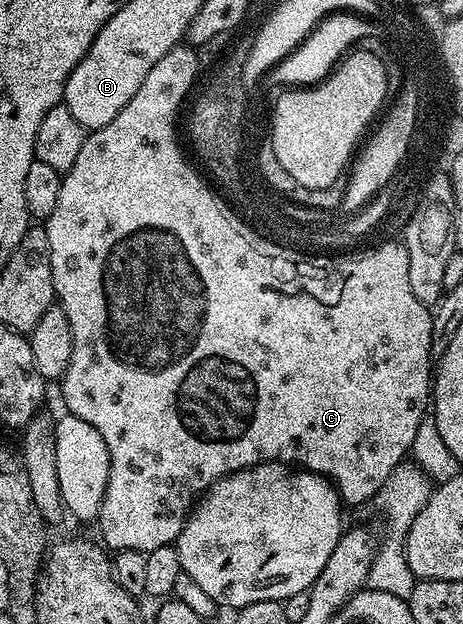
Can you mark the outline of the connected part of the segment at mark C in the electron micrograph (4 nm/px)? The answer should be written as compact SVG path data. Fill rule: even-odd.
M178 46L171 49L163 58L159 58L159 62L155 62L151 74L147 74L143 86L139 86L135 98L131 98L131 102L127 102L127 106L123 108L120 114L107 126L90 131L86 135L83 150L79 150L79 158L75 158L75 166L71 166L71 170L62 175L59 202L55 202L55 210L43 224L47 234L49 249L51 250L53 290L56 299L59 301L59 307L67 314L69 325L71 326L71 338L73 339L71 362L67 366L65 375L59 381L61 396L65 399L64 411L70 416L95 426L95 430L99 430L99 434L103 434L103 442L107 442L107 450L111 458L111 474L107 484L107 494L103 498L99 525L101 524L101 536L105 539L106 546L113 548L112 551L114 553L143 552L148 554L160 548L170 547L183 530L185 521L188 520L189 514L193 511L195 505L218 480L224 480L236 472L255 468L258 465L270 462L280 461L282 465L296 466L298 469L314 472L319 476L325 477L326 480L335 485L337 491L341 494L342 501L346 505L365 504L368 500L370 503L377 493L381 491L389 475L410 455L410 448L415 441L415 434L416 430L419 429L420 420L425 417L431 408L431 381L435 375L433 312L430 311L426 304L419 302L419 298L415 298L415 294L411 290L409 259L407 258L407 250L404 243L377 244L369 248L373 256L363 254L362 260L317 259L313 260L313 264L305 264L305 259L288 260L281 256L272 256L271 254L260 252L256 246L249 244L249 239L239 230L242 221L235 215L234 209L206 183L202 173L186 157L186 161L181 157L181 148L177 145L177 115L182 111L183 106L181 106L181 103L183 105L186 103L187 97L194 91L195 85L199 80L197 56L192 51L196 52L192 47Z

